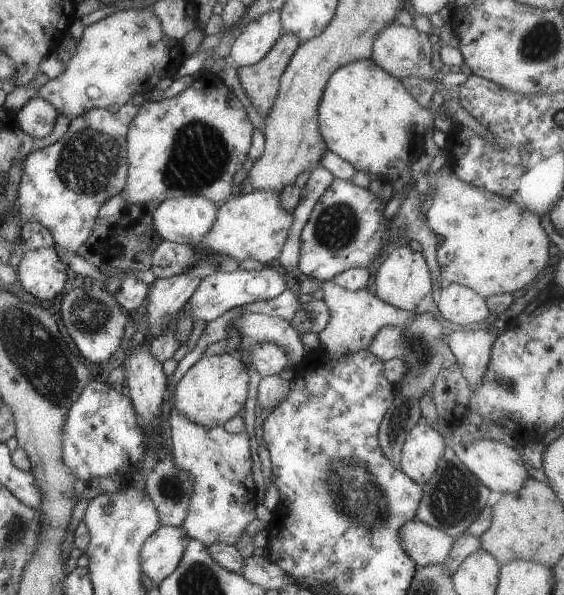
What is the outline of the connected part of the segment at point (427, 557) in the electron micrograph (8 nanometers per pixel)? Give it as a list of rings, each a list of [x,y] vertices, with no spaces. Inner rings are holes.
[[[412,519],[401,528],[401,541],[404,550],[417,567],[424,567],[445,561],[456,538]]]

